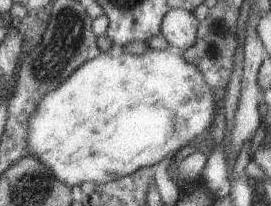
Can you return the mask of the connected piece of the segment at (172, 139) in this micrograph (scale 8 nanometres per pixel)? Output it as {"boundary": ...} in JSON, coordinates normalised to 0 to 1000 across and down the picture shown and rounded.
{"boundary":[[[620,228],[601,243],[542,243],[535,257],[480,262],[469,252],[446,267],[413,267],[402,252],[373,252],[358,277],[317,296],[292,335],[280,335],[225,413],[196,442],[170,451],[170,466],[137,515],[129,549],[107,583],[100,748],[137,757],[185,825],[188,840],[221,869],[236,893],[269,908],[306,883],[391,893],[421,869],[472,854],[498,830],[572,811],[609,762],[646,762],[646,743],[683,714],[697,684],[712,684],[727,655],[768,665],[786,626],[793,558],[808,544],[808,500],[793,490],[786,427],[753,388],[742,340],[712,301],[690,296],[668,248]]]}

